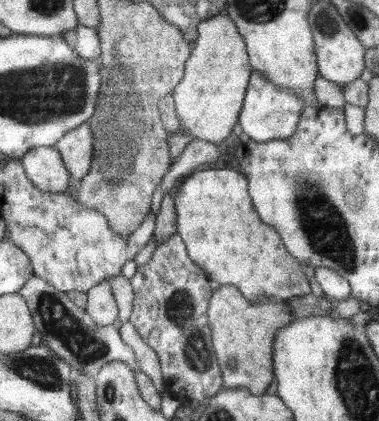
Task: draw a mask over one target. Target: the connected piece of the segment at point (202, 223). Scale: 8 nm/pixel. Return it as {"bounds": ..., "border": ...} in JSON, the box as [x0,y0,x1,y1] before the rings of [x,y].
{"bounds":[174,169,311,303],"border":[[[234,169],[202,170],[191,173],[188,178],[184,180],[181,187],[177,190],[177,193],[175,193],[174,204],[177,212],[177,234],[181,236],[181,240],[185,242],[189,258],[191,258],[191,260],[193,260],[193,262],[195,262],[195,264],[209,276],[209,280],[215,280],[215,282],[219,282],[221,285],[229,284],[235,286],[249,303],[257,303],[261,297],[272,299],[279,303],[289,300],[293,298],[293,296],[299,297],[309,294],[311,292],[311,287],[309,287],[309,277],[303,272],[301,262],[287,252],[287,249],[283,246],[283,242],[281,242],[281,238],[279,238],[279,234],[277,234],[271,226],[267,226],[267,224],[263,224],[263,222],[259,220],[255,208],[251,206],[251,198],[249,198],[249,194],[247,194],[247,188],[248,180],[245,178],[245,175]]]}

